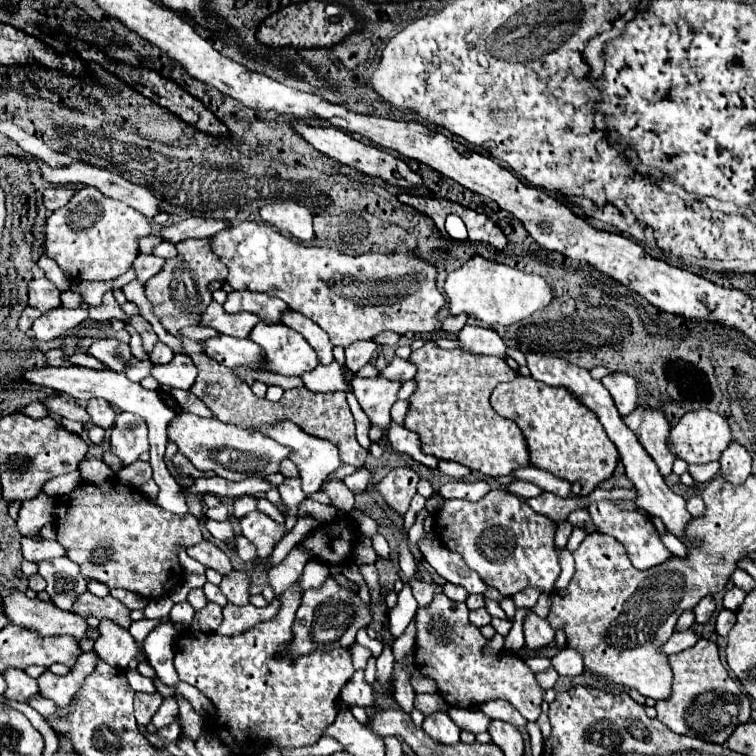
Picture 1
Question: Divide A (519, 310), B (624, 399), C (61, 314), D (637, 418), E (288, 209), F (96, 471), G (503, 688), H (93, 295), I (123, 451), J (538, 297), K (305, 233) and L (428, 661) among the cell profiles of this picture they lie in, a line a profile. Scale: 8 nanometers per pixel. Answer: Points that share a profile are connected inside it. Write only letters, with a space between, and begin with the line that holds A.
A J
B
C
D
E K
F
G L
H
I

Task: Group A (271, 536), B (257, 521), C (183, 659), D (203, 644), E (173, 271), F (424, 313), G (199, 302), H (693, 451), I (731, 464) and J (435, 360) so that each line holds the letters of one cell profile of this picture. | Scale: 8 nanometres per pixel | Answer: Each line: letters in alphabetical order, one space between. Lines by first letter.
A B
C D
E G
F
H
I
J

